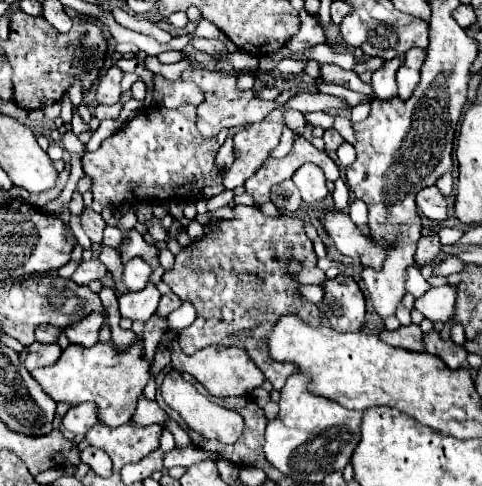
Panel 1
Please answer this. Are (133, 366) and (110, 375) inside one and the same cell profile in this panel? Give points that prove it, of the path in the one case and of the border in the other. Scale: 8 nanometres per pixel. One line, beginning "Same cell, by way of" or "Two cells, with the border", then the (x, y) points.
Same cell, by way of (123, 369)

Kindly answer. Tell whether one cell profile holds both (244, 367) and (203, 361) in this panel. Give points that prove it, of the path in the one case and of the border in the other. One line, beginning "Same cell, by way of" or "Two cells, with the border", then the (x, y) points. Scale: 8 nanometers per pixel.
Same cell, by way of (224, 363)

